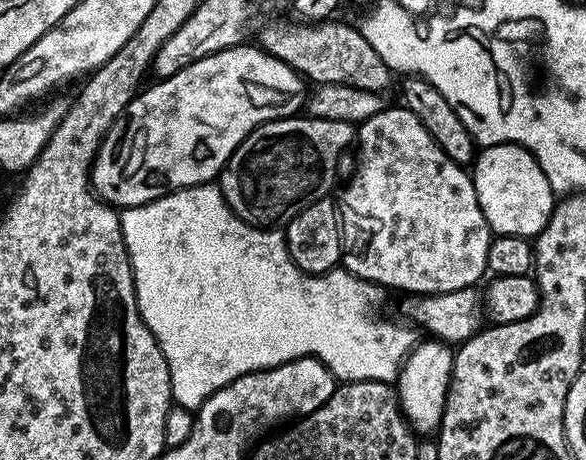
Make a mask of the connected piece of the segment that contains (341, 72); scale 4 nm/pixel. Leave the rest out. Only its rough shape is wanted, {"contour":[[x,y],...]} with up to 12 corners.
{"contour":[[277,21],[260,49],[313,84],[386,93],[391,77],[356,25]]}

